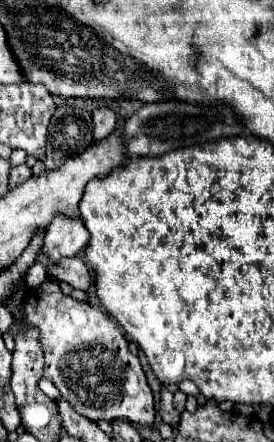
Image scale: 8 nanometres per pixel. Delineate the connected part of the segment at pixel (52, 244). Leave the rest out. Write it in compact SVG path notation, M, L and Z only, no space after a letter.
M56 214L54 222L48 226L44 236L44 252L52 262L62 256L76 256L84 250L90 234L80 218L66 218L66 214Z

